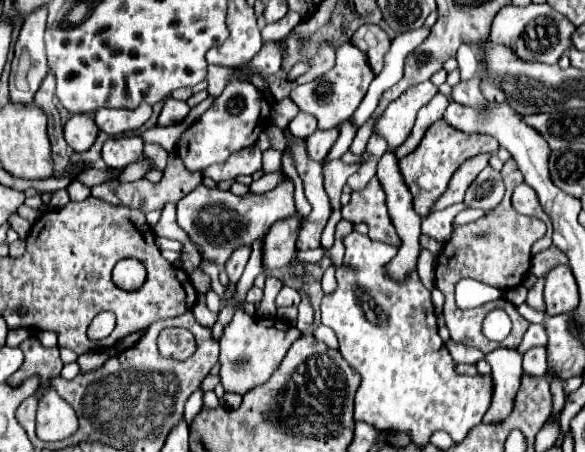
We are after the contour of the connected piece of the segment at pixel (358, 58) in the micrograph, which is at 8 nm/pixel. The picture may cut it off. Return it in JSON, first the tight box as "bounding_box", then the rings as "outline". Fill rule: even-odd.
{"bounding_box":[291,44,375,130],"outline":[[[343,44],[341,48],[337,48],[335,66],[319,82],[319,84],[323,84],[325,90],[317,90],[319,84],[295,86],[291,90],[291,100],[299,106],[301,112],[313,114],[317,118],[321,130],[331,130],[331,128],[337,128],[341,122],[345,122],[355,112],[357,104],[361,104],[373,78],[375,78],[375,74],[371,72],[371,68],[367,64],[365,54],[359,48],[355,48],[353,44]]]}

